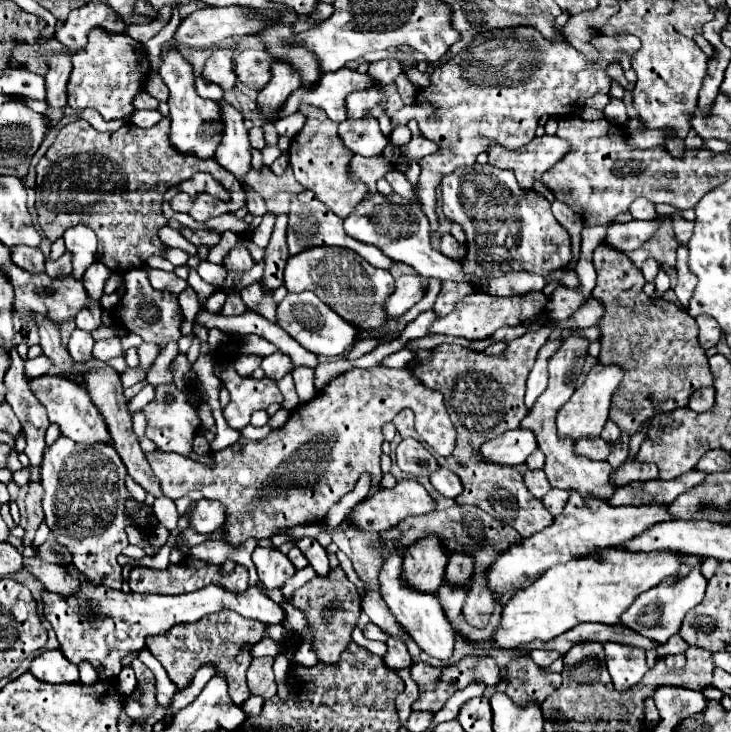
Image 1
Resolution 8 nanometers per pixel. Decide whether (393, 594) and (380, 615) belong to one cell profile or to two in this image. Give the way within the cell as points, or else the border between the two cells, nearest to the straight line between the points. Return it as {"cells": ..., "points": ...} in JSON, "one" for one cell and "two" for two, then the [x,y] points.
{"cells":"two","points":[[378,590],[385,604],[389,607],[391,614],[399,623],[399,626],[404,628],[404,631],[417,643],[417,646],[422,651]]}

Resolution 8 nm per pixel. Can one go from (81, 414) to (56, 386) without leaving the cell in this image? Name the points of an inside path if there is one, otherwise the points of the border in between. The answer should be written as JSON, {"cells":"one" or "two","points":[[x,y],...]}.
{"cells":"one","points":[[79,418]]}

